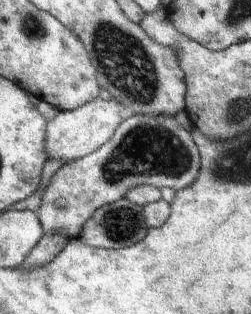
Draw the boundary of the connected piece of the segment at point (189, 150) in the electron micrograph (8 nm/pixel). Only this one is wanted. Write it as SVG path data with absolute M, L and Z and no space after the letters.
M155 114L155 115L132 115L127 119L123 120L120 123L120 126L116 129L116 132L113 134L113 137L108 141L105 142L98 150L95 150L92 154L86 155L85 157L79 158L75 161L70 161L68 164L60 168L52 179L50 180L49 186L43 193L41 206L36 211L38 220L42 225L42 230L46 234L54 234L55 232L60 231L64 233L70 239L78 239L84 226L84 223L101 207L117 200L124 199L125 194L134 187L140 185L152 185L155 186L157 189L164 188L164 186L168 186L168 188L172 188L172 190L179 191L180 189L186 188L190 186L192 182L196 181L196 178L199 173L199 168L201 165L201 158L199 155L198 147L194 142L193 136L191 132L186 128L182 127L176 119L175 116L172 115L165 115L165 114Z

